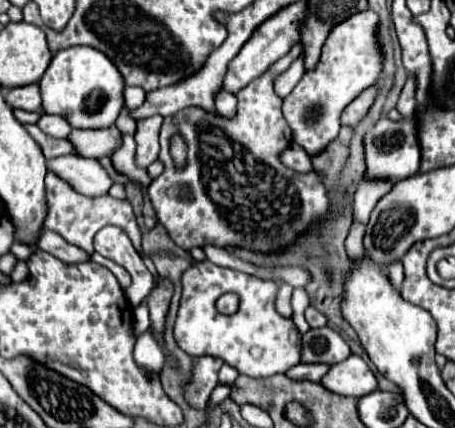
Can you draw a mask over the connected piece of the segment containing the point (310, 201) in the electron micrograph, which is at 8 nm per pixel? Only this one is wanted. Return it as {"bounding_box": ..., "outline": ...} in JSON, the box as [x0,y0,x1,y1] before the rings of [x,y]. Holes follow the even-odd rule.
{"bounding_box":[149,45,329,255],"outline":[[[295,45],[289,55],[279,59],[279,63],[271,65],[269,71],[265,71],[259,79],[251,81],[245,89],[237,95],[237,115],[233,119],[225,119],[221,115],[211,115],[207,111],[199,111],[197,107],[191,107],[183,111],[185,115],[167,117],[161,127],[159,143],[159,161],[163,163],[163,173],[157,181],[151,181],[149,185],[149,199],[157,213],[159,223],[167,229],[173,243],[185,251],[191,247],[205,247],[205,245],[219,245],[219,247],[245,247],[249,251],[271,255],[279,251],[287,251],[299,237],[303,237],[313,223],[325,223],[329,213],[329,199],[327,189],[321,183],[319,175],[315,171],[311,173],[295,173],[279,163],[277,153],[283,151],[291,143],[291,129],[281,113],[283,99],[273,91],[273,79],[279,75],[279,71],[285,71],[291,65],[291,59],[301,53],[301,47]],[[171,135],[183,135],[189,153],[187,153],[187,167],[183,171],[177,171],[173,167],[171,155],[169,155],[169,139]]]}

